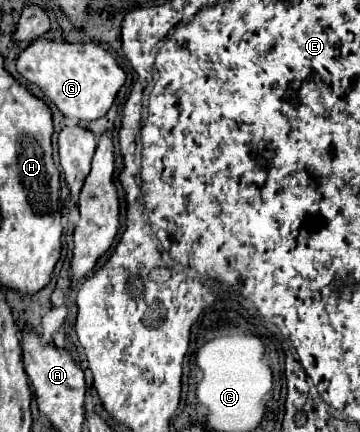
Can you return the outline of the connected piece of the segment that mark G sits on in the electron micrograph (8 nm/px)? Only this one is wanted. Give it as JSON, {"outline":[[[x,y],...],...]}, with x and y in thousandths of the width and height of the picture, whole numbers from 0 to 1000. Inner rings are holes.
{"outline":[[[100,88],[56,125],[44,157],[78,190],[111,199],[111,208],[178,259],[178,269],[217,273],[222,282],[283,273],[350,190],[344,162],[272,102],[200,102],[183,93],[150,97],[139,88]]]}

